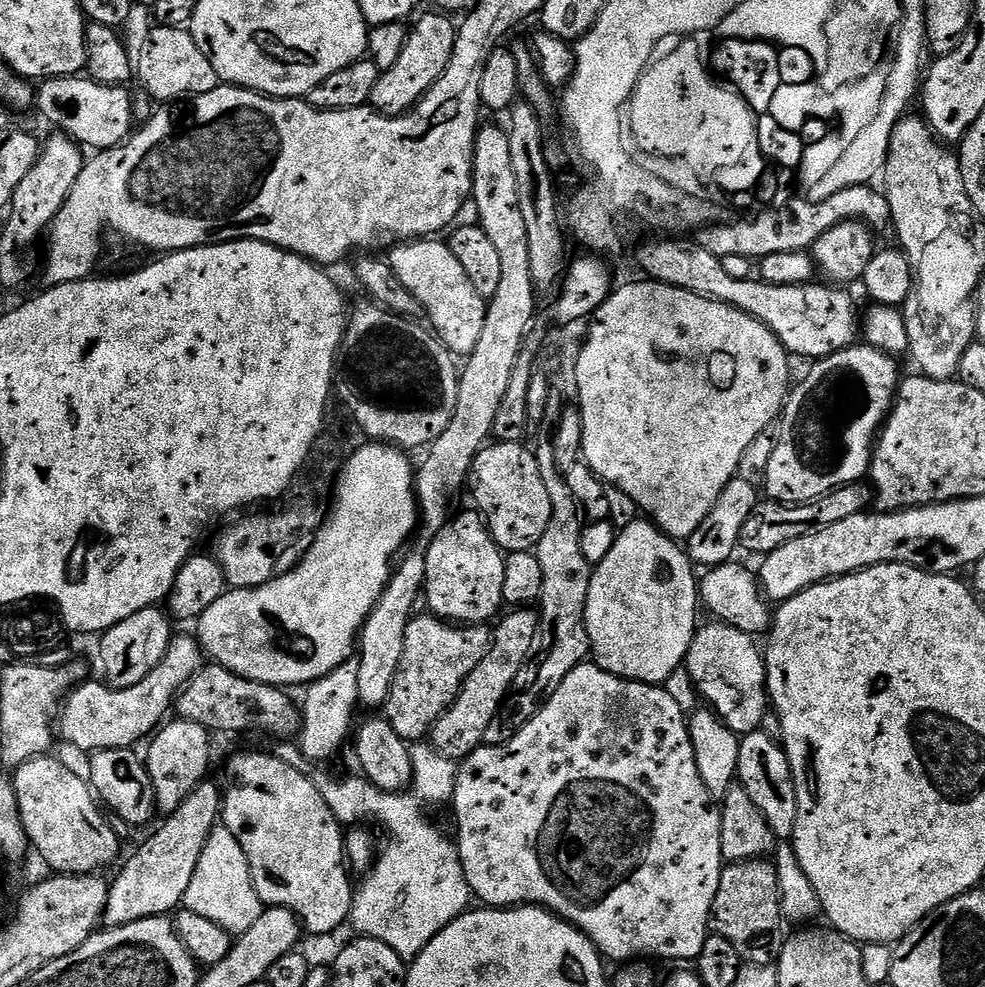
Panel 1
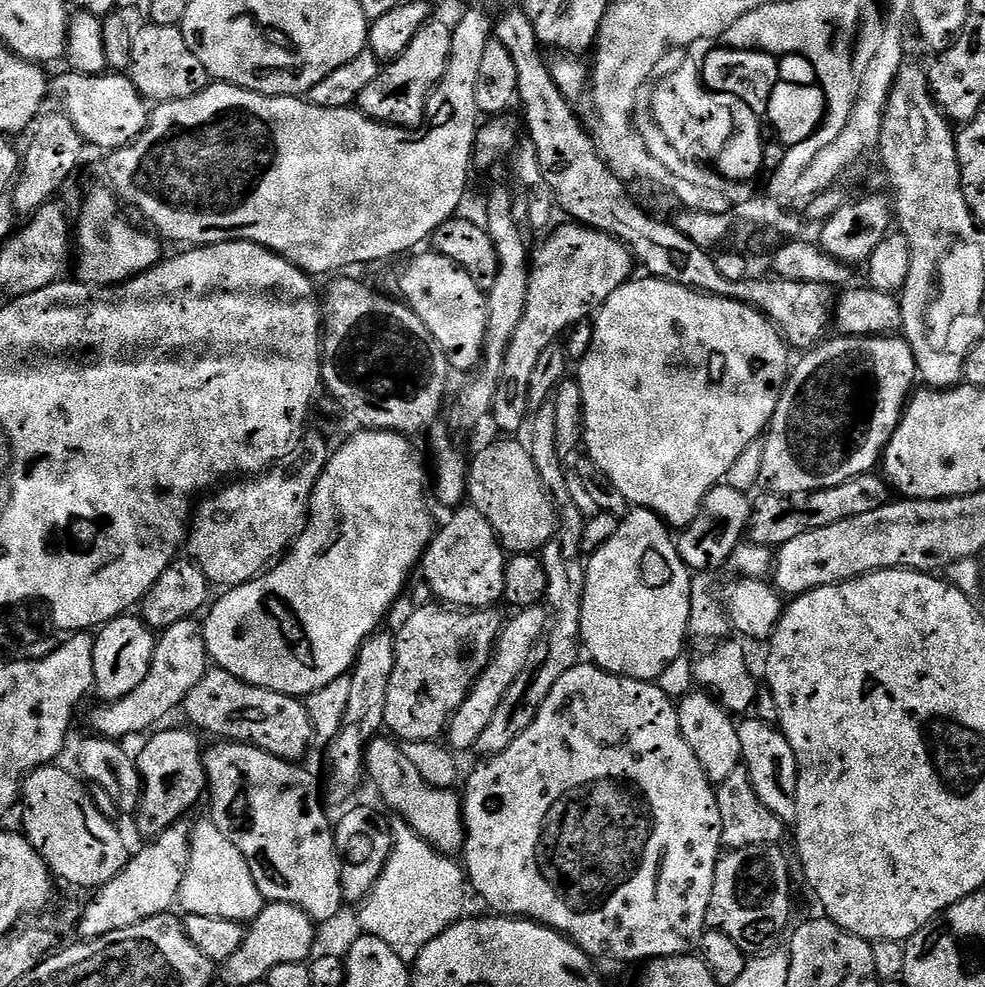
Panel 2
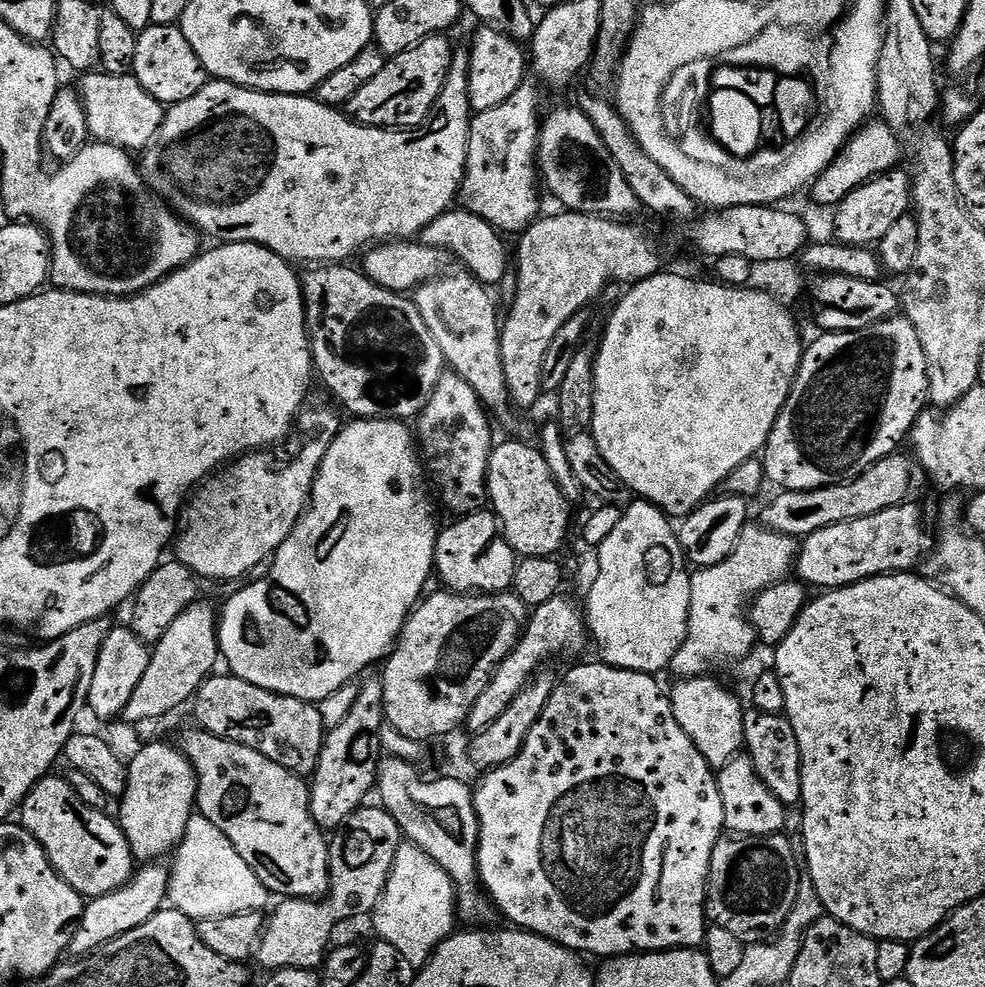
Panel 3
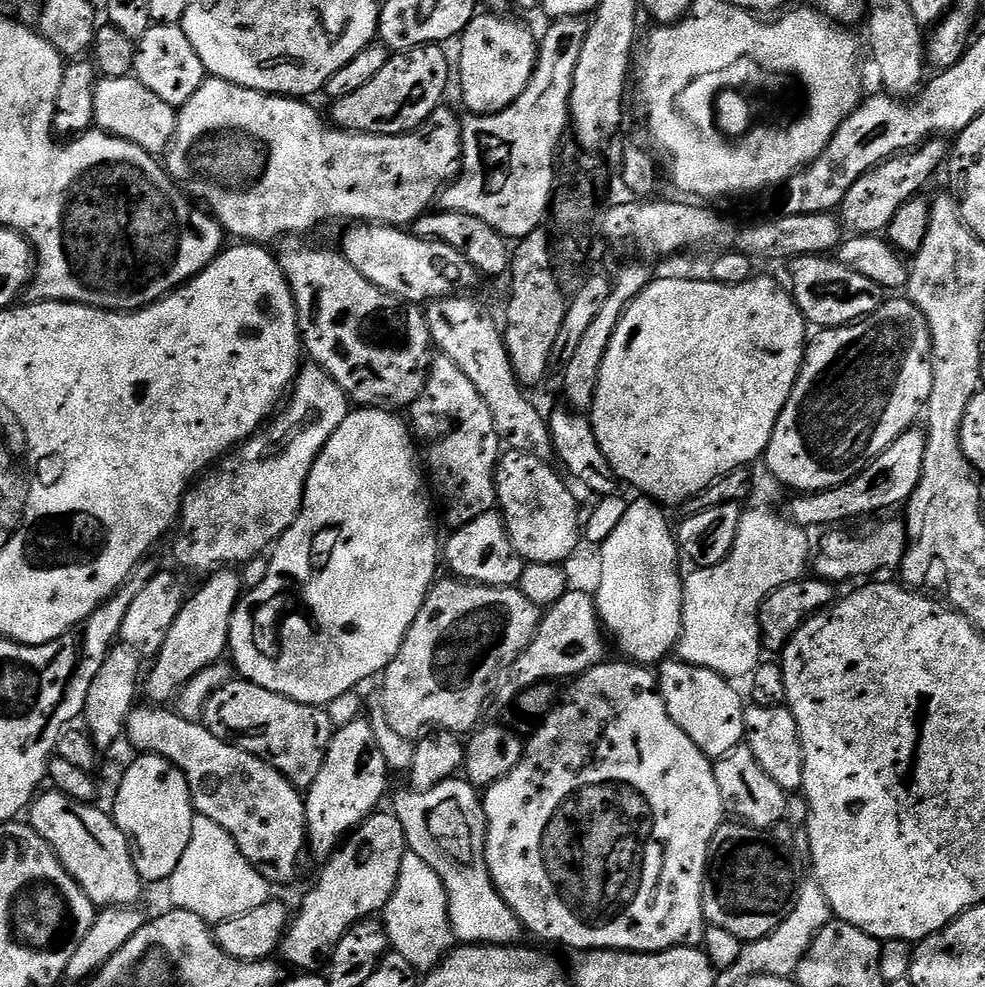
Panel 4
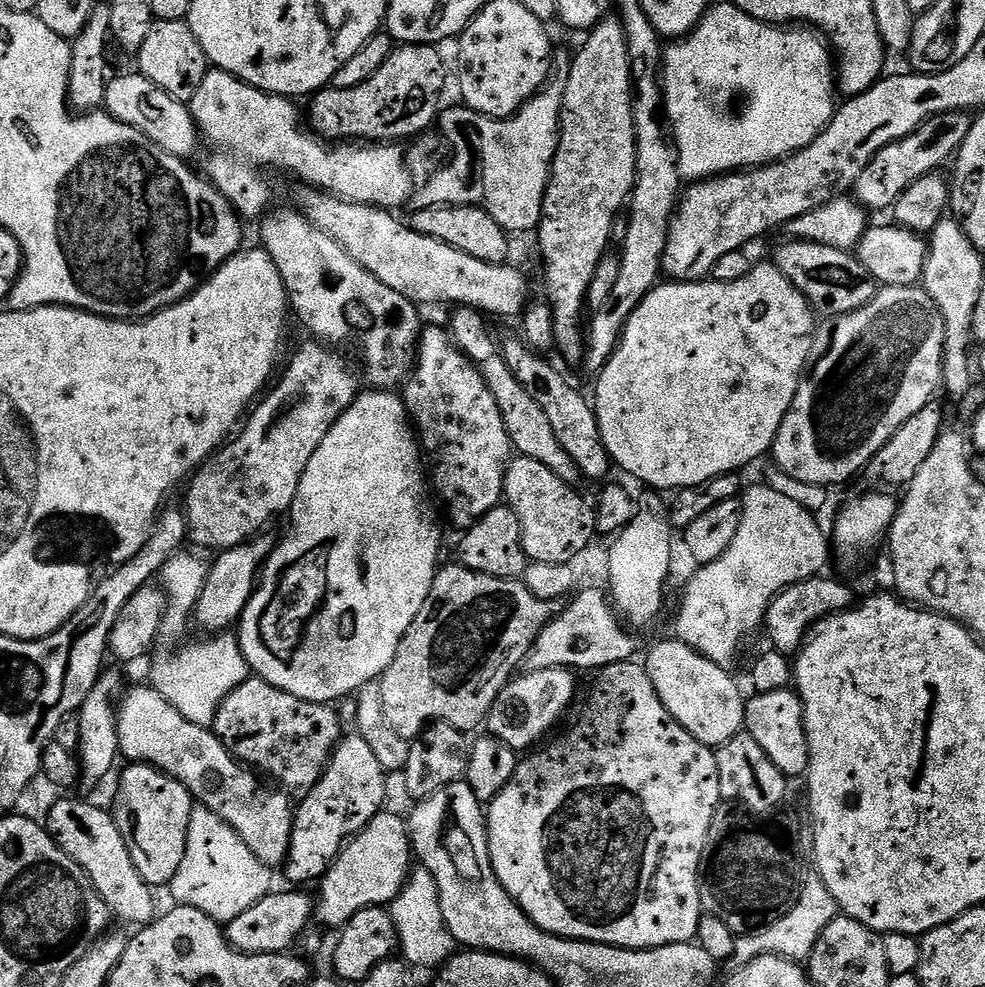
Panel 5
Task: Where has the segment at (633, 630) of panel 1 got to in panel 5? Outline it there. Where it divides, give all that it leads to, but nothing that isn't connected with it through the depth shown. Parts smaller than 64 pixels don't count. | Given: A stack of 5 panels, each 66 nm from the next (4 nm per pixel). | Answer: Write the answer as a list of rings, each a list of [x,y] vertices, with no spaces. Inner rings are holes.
[[[646,490],[645,493],[640,497],[637,497],[635,516],[631,518],[631,521],[627,524],[626,527],[617,533],[615,538],[611,541],[611,544],[608,548],[608,556],[609,556],[609,583],[608,583],[608,592],[610,598],[615,606],[617,613],[631,626],[638,626],[640,628],[644,626],[648,626],[655,622],[656,618],[659,616],[662,606],[664,604],[664,584],[666,582],[666,578],[670,572],[670,564],[672,562],[672,542],[670,540],[670,534],[672,534],[672,527],[670,518],[670,512],[668,509],[667,501],[665,502],[659,497],[661,496],[657,491],[654,490]]]

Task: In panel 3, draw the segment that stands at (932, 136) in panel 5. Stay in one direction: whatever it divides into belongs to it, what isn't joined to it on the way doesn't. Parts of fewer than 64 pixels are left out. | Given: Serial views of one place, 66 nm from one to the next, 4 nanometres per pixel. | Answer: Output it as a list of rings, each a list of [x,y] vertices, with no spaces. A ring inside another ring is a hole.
[[[893,170],[883,172],[881,176],[876,176],[873,180],[867,180],[858,190],[851,192],[841,204],[835,205],[836,212],[836,236],[835,239],[841,244],[848,244],[851,248],[872,248],[879,245],[882,238],[886,238],[890,226],[898,222],[898,218],[909,215],[912,204],[912,181],[907,171]]]

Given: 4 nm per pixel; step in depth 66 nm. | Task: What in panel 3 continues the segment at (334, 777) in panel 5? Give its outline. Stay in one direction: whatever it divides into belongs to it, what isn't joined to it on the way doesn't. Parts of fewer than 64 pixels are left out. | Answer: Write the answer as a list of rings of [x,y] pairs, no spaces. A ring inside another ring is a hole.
[[[368,680],[359,685],[360,693],[342,726],[331,729],[324,737],[322,754],[316,771],[310,777],[310,810],[314,822],[325,830],[335,830],[350,818],[350,814],[365,807],[368,795],[373,795],[382,749],[380,728],[384,719],[384,681]]]

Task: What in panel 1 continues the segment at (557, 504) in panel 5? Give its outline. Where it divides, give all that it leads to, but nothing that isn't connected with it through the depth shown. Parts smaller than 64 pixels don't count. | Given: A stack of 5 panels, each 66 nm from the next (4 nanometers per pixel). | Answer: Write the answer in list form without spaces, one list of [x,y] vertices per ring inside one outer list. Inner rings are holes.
[[[489,443],[481,447],[474,458],[470,473],[472,500],[475,511],[484,517],[488,533],[505,553],[531,552],[550,526],[552,511],[546,482],[542,482],[542,470],[538,470],[536,453],[523,443]]]

